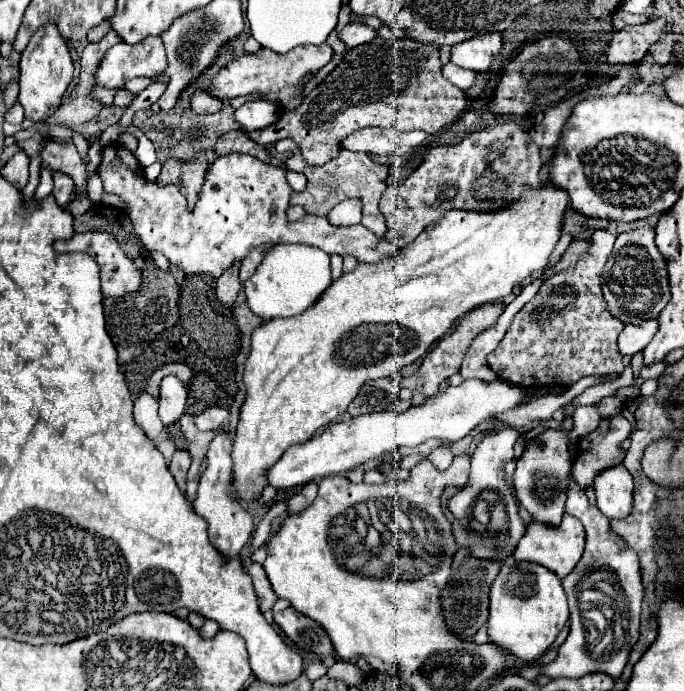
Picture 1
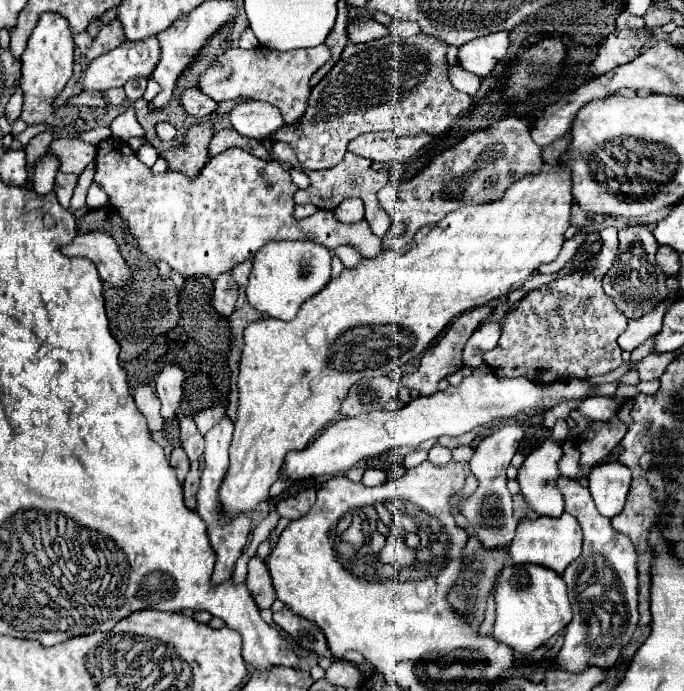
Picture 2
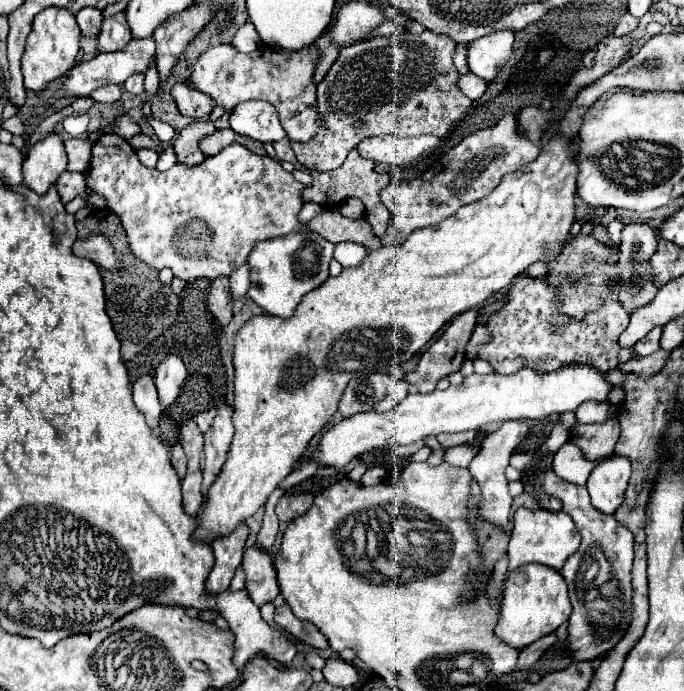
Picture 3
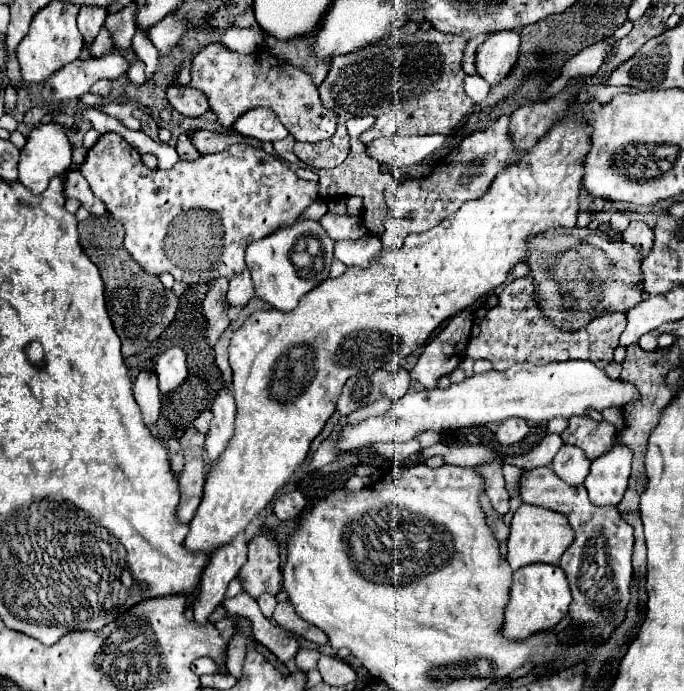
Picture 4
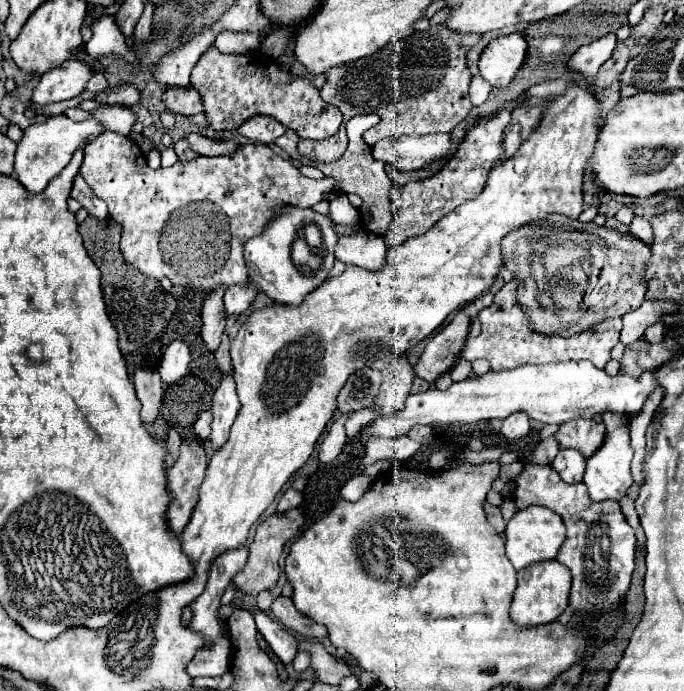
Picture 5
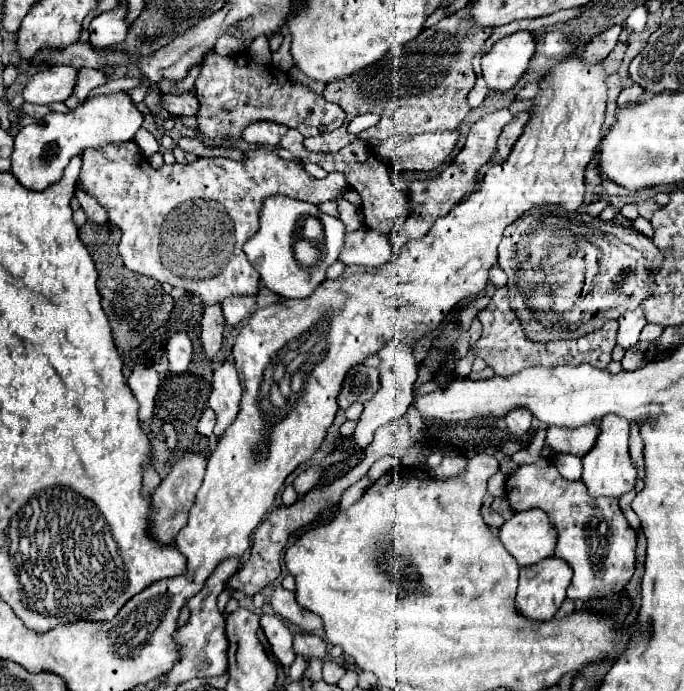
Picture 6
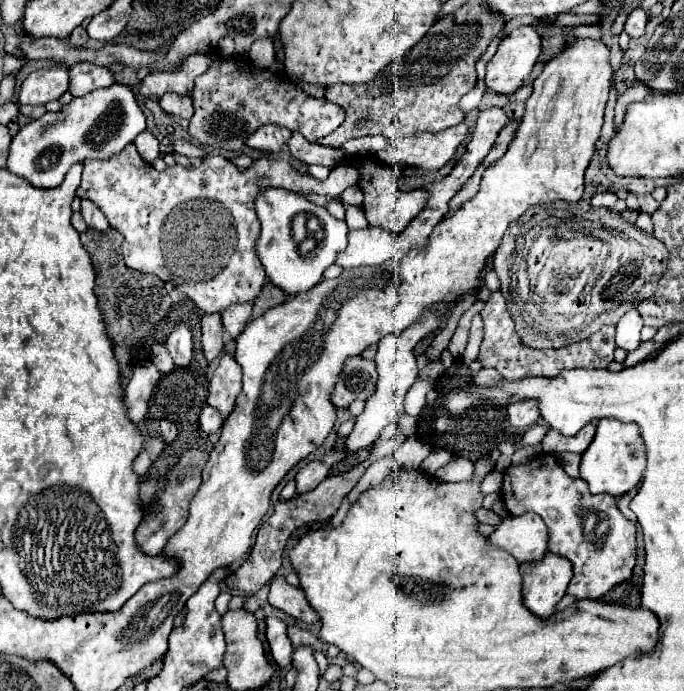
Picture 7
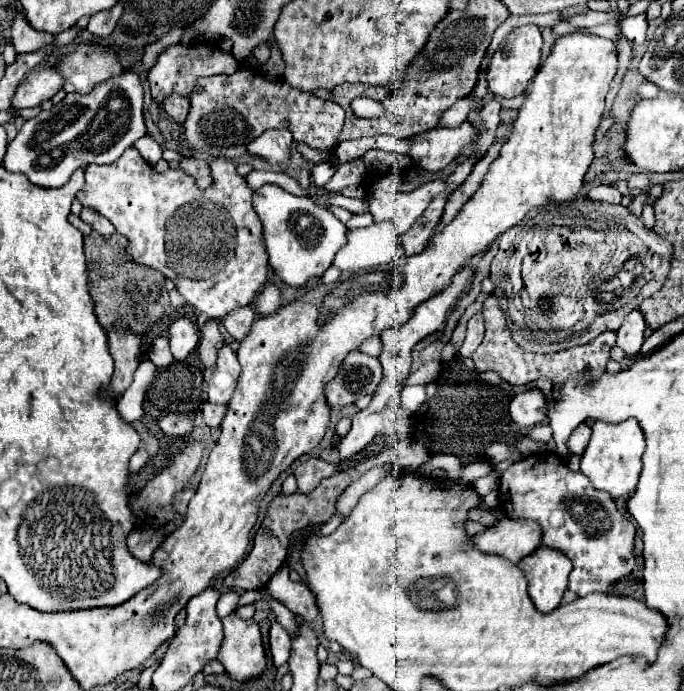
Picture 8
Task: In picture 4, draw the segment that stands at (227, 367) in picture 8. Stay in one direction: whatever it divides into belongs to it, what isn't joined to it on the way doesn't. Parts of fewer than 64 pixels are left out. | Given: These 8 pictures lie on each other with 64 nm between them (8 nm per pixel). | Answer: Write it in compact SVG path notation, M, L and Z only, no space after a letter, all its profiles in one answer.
M228 390L218 392L212 412L214 412L214 420L206 434L206 452L210 458L210 468L218 462L220 454L234 436L234 414L236 414L234 396Z

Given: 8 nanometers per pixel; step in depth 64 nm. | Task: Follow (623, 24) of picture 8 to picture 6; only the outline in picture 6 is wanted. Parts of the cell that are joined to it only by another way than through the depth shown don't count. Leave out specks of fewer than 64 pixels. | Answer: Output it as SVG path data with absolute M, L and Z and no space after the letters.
M636 6L630 12L628 20L626 20L626 28L632 30L632 32L642 32L644 30L644 24L646 24L646 14L648 14L646 6Z

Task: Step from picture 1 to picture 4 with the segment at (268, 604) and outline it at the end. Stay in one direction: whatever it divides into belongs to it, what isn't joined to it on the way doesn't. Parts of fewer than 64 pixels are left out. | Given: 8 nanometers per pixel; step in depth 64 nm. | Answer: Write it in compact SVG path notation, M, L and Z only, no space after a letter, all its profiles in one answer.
M266 530L248 544L248 560L240 570L240 578L244 592L248 592L254 600L262 594L276 596L282 590L278 544Z

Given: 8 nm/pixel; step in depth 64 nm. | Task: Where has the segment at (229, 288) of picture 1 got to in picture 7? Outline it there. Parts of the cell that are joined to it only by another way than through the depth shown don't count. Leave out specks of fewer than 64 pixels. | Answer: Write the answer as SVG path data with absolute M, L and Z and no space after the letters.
M206 314L202 318L202 352L208 362L212 362L222 352L222 320L220 314Z

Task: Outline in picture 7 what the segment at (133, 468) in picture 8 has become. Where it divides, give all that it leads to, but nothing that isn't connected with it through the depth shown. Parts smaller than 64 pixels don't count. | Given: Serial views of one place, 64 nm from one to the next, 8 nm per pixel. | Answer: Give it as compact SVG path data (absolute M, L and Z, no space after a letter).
M144 450L144 452L140 454L140 458L136 458L136 462L134 462L134 470L142 477L150 472L150 468L152 468L152 460L150 460L148 452Z

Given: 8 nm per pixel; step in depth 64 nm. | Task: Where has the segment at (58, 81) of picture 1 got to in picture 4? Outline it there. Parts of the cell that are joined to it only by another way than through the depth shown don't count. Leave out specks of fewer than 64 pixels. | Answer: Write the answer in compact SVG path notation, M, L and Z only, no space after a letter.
M52 2L34 16L28 36L18 46L18 60L20 60L22 78L26 84L42 84L48 76L58 72L64 64L70 64L80 56L84 42L76 26L78 10L80 6L72 2Z

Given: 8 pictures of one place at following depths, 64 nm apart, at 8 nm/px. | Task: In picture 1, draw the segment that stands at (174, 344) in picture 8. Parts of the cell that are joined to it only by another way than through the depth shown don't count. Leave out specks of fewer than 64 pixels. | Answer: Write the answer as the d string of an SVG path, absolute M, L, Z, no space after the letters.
M166 376L160 386L160 420L164 426L170 426L182 418L186 400L186 386L176 376Z

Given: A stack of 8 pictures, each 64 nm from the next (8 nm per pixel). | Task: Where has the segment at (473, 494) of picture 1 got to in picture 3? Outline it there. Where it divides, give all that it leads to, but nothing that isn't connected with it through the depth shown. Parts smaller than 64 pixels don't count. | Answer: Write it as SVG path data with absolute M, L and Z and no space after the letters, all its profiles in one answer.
M512 420L512 422L504 422L502 428L498 428L496 432L488 434L484 438L484 442L480 444L480 450L476 454L476 458L470 462L468 470L470 474L478 480L480 484L480 504L478 504L478 518L484 522L494 524L498 530L510 534L512 532L512 522L510 522L510 506L512 506L512 496L508 492L508 480L504 476L508 464L510 464L510 456L514 454L516 446L522 442L522 438L528 434L528 426L524 422Z

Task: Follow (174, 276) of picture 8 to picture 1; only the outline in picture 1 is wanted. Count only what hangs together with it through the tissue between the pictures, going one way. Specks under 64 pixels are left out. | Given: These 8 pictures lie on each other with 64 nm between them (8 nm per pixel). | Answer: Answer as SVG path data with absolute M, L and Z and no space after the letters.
M112 144L104 148L102 152L102 164L98 168L98 174L104 182L104 190L110 194L120 196L126 202L126 214L134 224L134 232L138 234L140 242L144 244L146 250L160 250L164 256L170 260L170 264L178 266L186 274L212 274L218 278L226 268L230 268L234 262L244 260L248 252L264 242L278 242L282 240L284 244L306 244L324 250L326 254L338 254L338 256L354 256L358 262L366 264L376 264L388 256L398 256L400 248L392 246L386 238L376 238L368 228L362 224L356 226L346 226L338 228L328 224L324 216L307 214L298 222L288 222L286 220L286 198L290 198L290 186L286 182L286 170L278 166L270 166L260 162L258 158L252 158L248 154L228 154L218 158L210 168L206 182L202 186L202 194L196 202L196 210L188 212L186 210L186 196L180 192L176 184L168 184L160 188L156 182L148 182L142 174L142 168L138 160L134 158L132 152L128 152L128 164L120 158L120 146Z

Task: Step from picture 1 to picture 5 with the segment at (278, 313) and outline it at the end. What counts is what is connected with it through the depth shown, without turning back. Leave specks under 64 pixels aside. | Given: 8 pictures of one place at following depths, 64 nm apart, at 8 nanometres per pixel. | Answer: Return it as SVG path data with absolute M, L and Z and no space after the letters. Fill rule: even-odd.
M282 208L282 212L278 212L276 220L272 220L266 230L248 240L244 244L244 258L246 258L246 266L248 266L248 274L252 278L252 282L264 292L268 294L268 298L272 298L274 302L278 304L288 304L288 306L296 306L304 300L306 294L310 294L314 288L318 288L326 278L328 278L328 272L334 264L334 246L338 242L338 234L332 230L332 220L328 216L322 216L322 214L316 214L312 212L310 208ZM308 224L316 224L322 232L322 242L328 250L328 262L324 262L324 266L320 268L320 276L312 276L312 278L306 278L302 276L302 272L294 266L292 262L292 244L300 232L300 228L308 226Z

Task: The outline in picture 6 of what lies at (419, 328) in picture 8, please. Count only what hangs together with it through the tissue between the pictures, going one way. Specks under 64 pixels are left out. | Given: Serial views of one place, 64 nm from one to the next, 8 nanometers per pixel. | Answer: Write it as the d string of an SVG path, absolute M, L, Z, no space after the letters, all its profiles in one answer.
M390 340L382 350L380 350L380 360L382 360L382 366L378 368L380 370L380 390L374 394L374 398L364 404L364 412L360 416L360 422L356 426L356 432L354 432L354 442L360 446L360 448L366 448L370 442L372 442L372 436L374 432L396 420L396 418L402 418L408 410L408 406L412 404L412 398L414 398L414 392L412 392L412 386L416 382L416 374L418 374L418 366L414 362L414 356L412 356L412 346L404 346L402 342L394 342Z

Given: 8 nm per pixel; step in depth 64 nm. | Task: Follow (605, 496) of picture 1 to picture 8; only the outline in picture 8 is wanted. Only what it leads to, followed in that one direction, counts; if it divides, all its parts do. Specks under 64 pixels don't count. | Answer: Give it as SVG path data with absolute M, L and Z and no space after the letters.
M634 418L620 424L594 422L590 444L582 454L580 472L592 482L596 490L604 490L614 500L618 500L634 492L642 470L642 454L644 454L644 432Z

